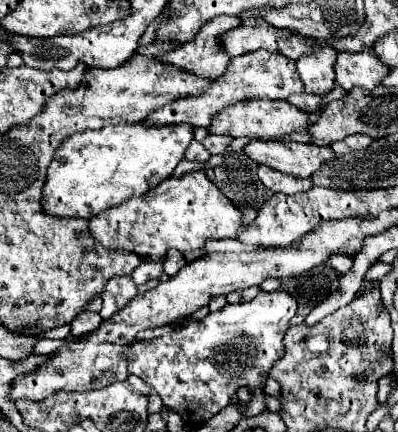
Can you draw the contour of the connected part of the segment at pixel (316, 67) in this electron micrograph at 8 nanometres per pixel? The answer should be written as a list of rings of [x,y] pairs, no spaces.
[[[312,37],[306,39],[310,39],[316,49],[298,59],[298,73],[308,93],[328,93],[334,89],[334,61],[338,51],[326,43],[318,43]]]

